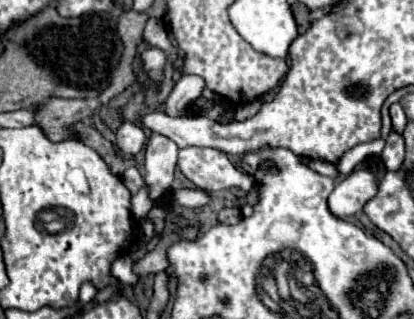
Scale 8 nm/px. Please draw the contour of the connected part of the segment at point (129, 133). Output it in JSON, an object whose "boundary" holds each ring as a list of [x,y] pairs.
{"boundary":[[[124,122],[116,132],[116,148],[122,156],[136,156],[146,144],[144,128],[138,122]]]}

